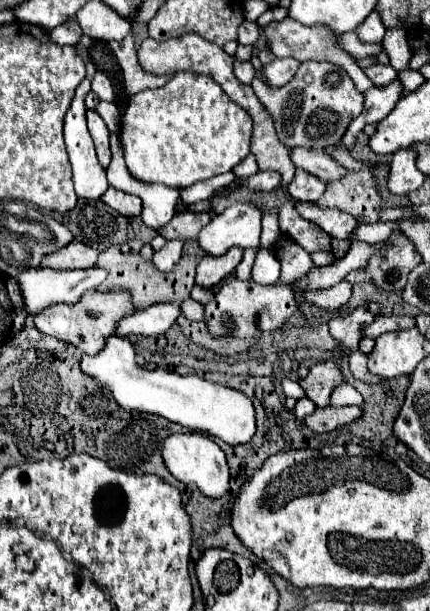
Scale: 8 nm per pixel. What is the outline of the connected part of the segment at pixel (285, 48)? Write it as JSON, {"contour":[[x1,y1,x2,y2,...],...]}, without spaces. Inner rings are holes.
{"contour":[[283,19,283,21,273,21,265,27,265,39,267,39,267,49,271,49,271,53,275,57,295,57,297,61,309,61,309,59,317,59,317,61,333,61,337,65,341,65,349,77,353,79,355,87,359,93,365,93,367,89,373,87,373,83,367,79,367,75,363,73,363,69,359,69,359,65,347,55,343,53,341,49,335,47,335,39,337,35,333,33,325,33,325,29,321,29,319,25,313,25,313,27,305,27,293,19]]}

